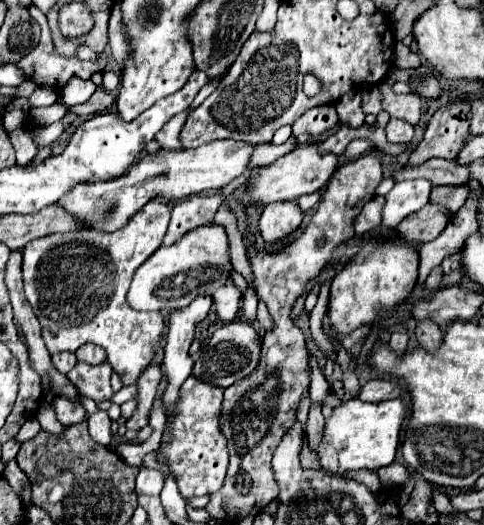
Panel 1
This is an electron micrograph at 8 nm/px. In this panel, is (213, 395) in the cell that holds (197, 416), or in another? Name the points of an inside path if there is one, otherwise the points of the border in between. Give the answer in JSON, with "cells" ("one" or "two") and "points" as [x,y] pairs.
{"cells":"one","points":[[201,404]]}

